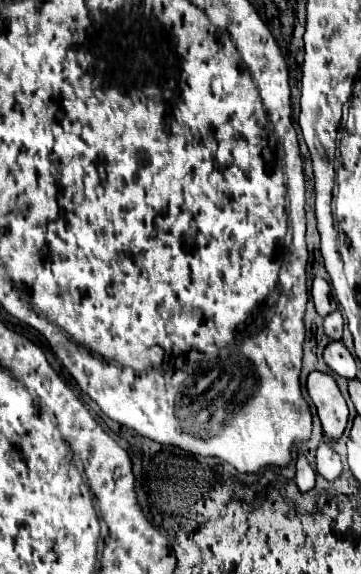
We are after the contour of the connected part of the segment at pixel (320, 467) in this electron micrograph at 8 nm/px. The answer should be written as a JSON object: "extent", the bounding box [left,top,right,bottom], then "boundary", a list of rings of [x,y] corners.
{"extent":[315,442,343,480],"boundary":[[[321,442],[317,448],[317,466],[315,470],[325,478],[325,480],[335,480],[343,472],[341,456],[331,448],[329,442]]]}

